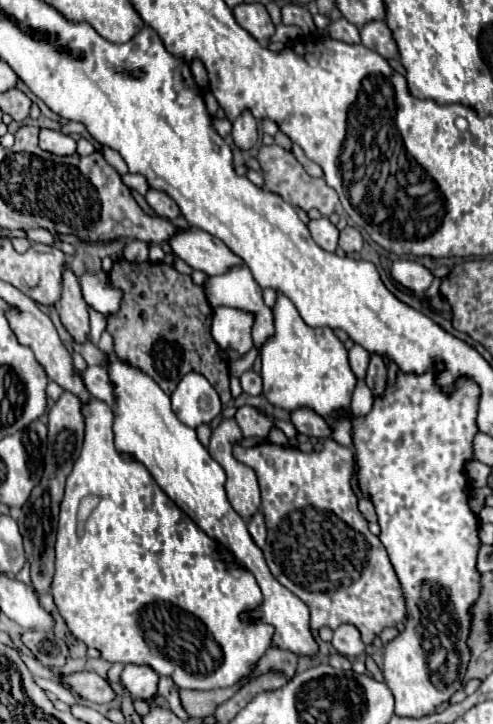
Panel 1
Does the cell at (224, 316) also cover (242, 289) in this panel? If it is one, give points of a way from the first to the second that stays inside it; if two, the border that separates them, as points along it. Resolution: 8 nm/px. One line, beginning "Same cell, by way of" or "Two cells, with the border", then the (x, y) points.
Two cells, with the border (214, 309), (218, 308), (219, 306), (230, 306), (234, 309), (246, 310), (246, 313), (253, 313), (253, 347)

